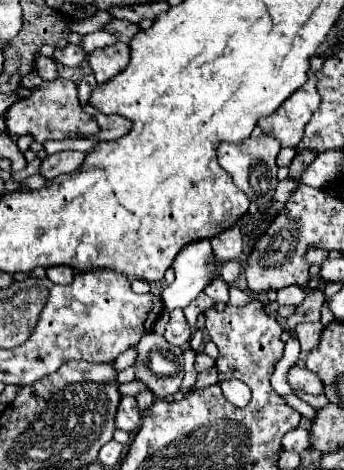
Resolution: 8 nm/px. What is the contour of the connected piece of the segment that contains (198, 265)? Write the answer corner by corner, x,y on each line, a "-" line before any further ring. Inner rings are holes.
202,239
186,245
174,259
172,267
176,271
176,279
160,293
164,311
174,311
178,307
184,309
212,281
216,263
210,241

